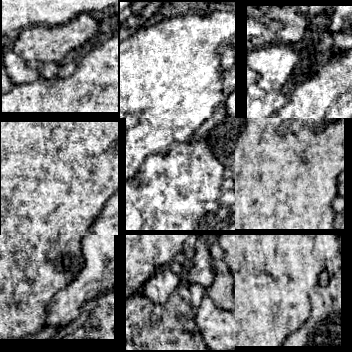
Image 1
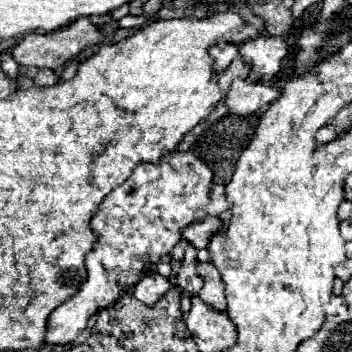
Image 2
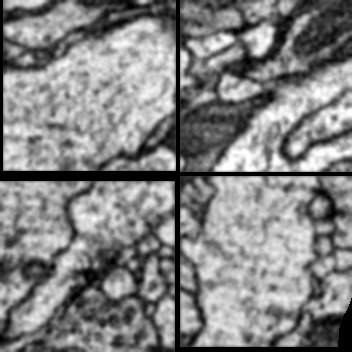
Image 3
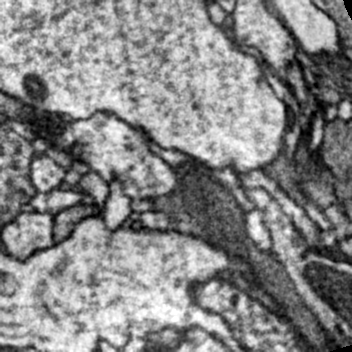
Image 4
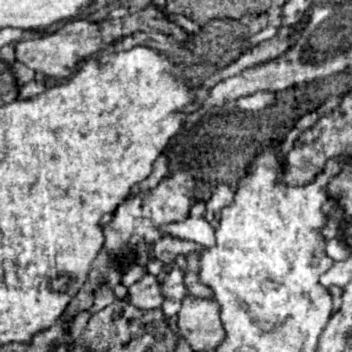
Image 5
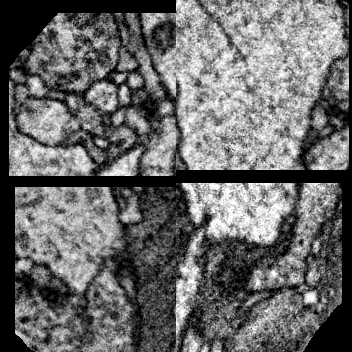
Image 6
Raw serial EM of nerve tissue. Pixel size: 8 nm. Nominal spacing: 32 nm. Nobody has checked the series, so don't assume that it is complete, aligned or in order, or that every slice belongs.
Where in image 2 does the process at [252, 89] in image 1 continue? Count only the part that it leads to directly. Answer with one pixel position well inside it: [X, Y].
[244, 100]

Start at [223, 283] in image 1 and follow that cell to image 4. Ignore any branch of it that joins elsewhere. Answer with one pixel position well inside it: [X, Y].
[63, 226]

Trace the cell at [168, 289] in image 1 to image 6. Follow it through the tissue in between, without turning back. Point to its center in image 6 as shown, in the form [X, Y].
[101, 94]

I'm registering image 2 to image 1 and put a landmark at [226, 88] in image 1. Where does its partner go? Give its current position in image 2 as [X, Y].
[224, 86]

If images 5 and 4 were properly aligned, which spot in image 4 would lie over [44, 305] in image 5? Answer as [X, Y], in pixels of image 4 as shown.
[7, 76]

